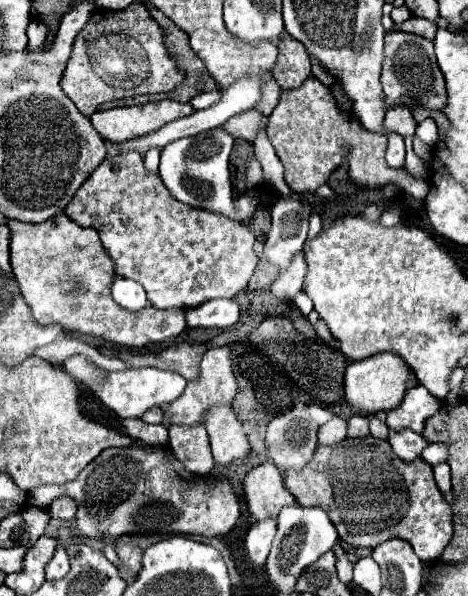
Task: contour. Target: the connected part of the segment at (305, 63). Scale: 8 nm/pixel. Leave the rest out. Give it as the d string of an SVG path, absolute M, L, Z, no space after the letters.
M282 38L278 48L280 48L280 56L276 64L280 64L280 72L276 72L276 82L284 90L298 88L308 76L312 76L310 56L304 44L300 44L294 38Z

